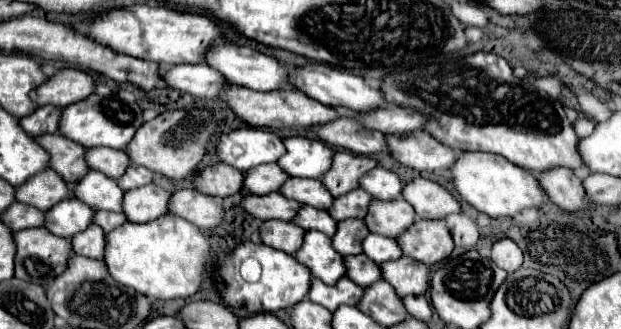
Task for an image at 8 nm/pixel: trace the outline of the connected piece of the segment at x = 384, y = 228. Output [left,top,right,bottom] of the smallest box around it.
[364,198,416,238]

